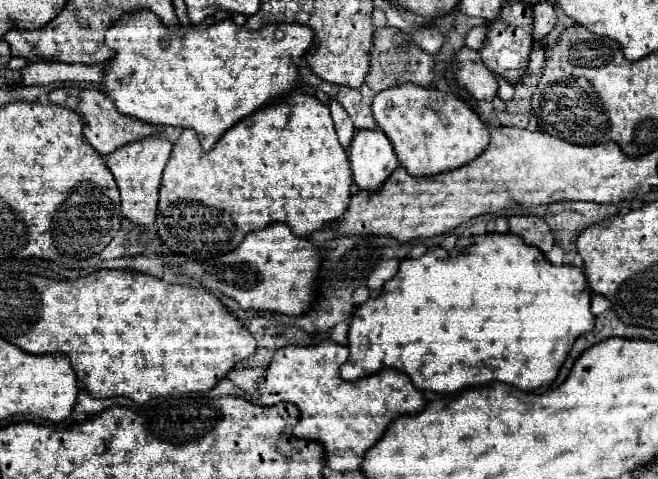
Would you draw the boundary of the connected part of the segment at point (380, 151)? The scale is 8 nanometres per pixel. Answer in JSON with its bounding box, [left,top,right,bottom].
[349,130,399,190]

